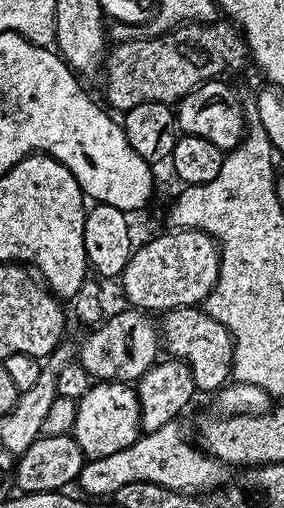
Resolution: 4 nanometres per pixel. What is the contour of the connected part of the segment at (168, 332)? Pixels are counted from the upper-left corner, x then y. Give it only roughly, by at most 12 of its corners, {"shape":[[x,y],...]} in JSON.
{"shape":[[200,306],[159,319],[159,339],[198,392],[233,374],[233,338]]}

